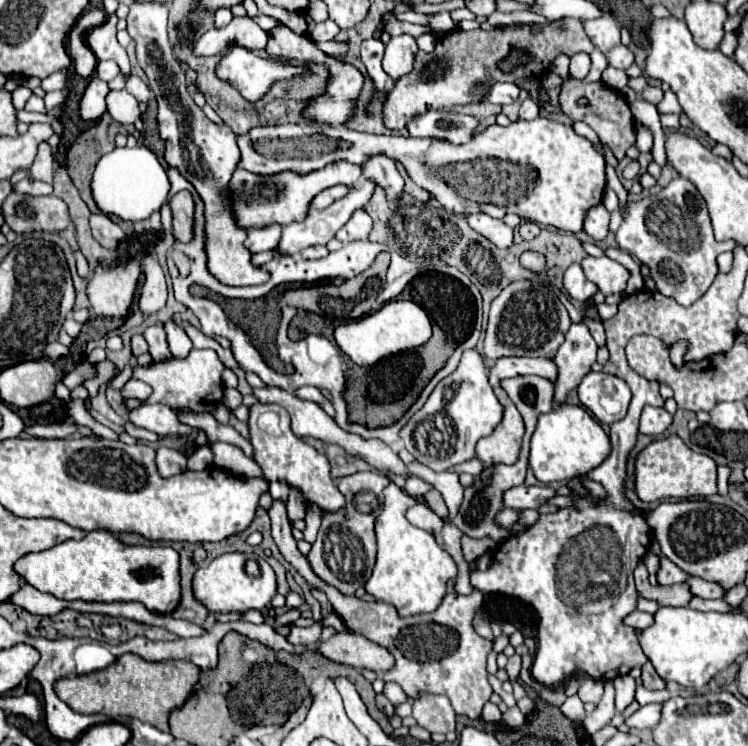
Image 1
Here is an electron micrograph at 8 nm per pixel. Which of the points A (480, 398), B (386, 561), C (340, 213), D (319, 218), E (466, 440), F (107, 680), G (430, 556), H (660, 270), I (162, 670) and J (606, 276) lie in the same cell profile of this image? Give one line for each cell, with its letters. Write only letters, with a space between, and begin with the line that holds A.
A E
B G
C D
F I
H
J

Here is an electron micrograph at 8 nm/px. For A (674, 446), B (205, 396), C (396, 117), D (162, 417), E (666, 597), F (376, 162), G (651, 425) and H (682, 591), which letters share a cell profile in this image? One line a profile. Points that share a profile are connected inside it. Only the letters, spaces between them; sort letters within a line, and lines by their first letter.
A
B
C
D
E H
F
G

